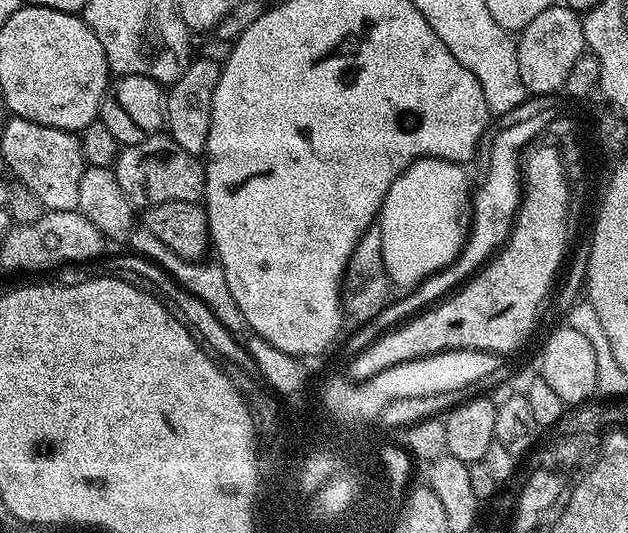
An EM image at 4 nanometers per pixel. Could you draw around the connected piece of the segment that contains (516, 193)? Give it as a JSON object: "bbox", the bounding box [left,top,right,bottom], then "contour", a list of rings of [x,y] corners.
{"bbox":[398,108,554,318],"contour":[[[544,108],[541,112],[536,112],[533,116],[528,116],[525,120],[520,120],[517,124],[508,124],[492,140],[492,149],[488,152],[488,173],[484,176],[484,181],[480,184],[480,189],[474,192],[474,199],[471,201],[471,229],[467,236],[463,248],[458,257],[453,262],[444,267],[439,272],[433,273],[428,279],[421,281],[415,289],[398,304],[401,317],[411,318],[435,305],[441,298],[447,297],[457,286],[463,285],[507,241],[512,235],[512,225],[516,222],[516,213],[520,211],[522,199],[522,151],[520,148],[527,149],[532,139],[543,130],[544,127],[551,125],[554,119],[554,112]]]}

